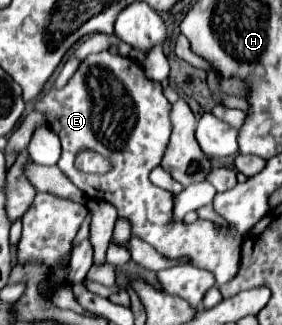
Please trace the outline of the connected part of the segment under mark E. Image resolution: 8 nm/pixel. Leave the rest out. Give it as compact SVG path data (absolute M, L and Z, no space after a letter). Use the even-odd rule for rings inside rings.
M112 51L88 55L80 61L64 89L50 89L34 101L34 111L46 115L50 129L62 141L58 167L86 197L114 205L118 219L128 219L132 237L150 243L166 257L188 255L192 265L208 269L216 277L216 283L222 285L238 273L242 237L234 227L218 227L212 221L176 221L172 213L172 193L152 185L148 179L150 171L158 167L170 137L168 109L170 105L162 93L162 85L146 79L138 61ZM84 149L108 157L112 169L100 177L84 177L84 173L74 167L74 157Z

